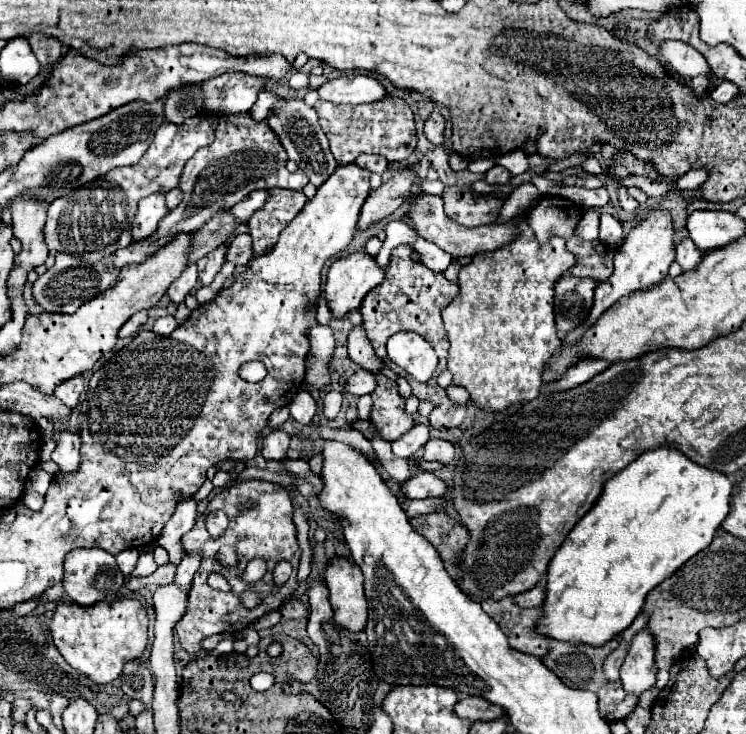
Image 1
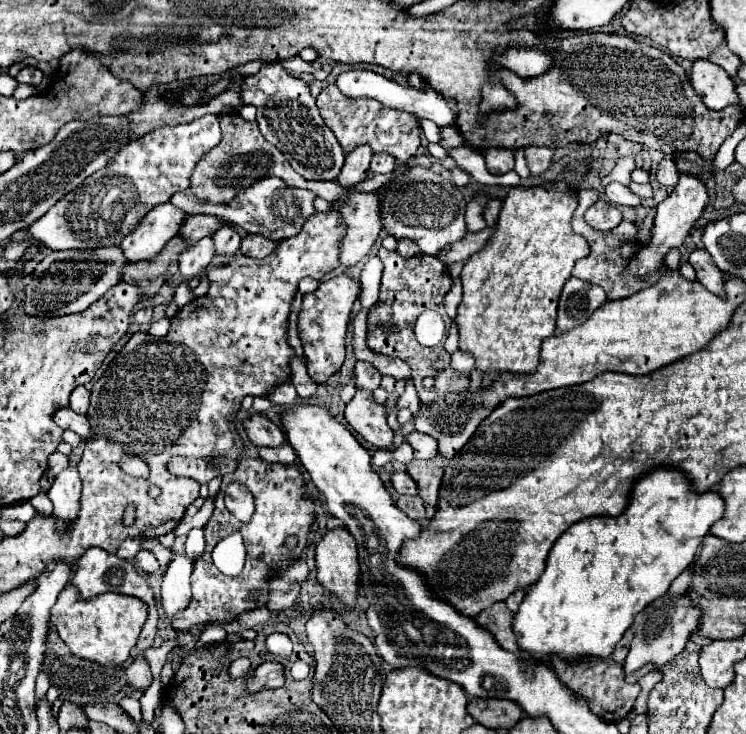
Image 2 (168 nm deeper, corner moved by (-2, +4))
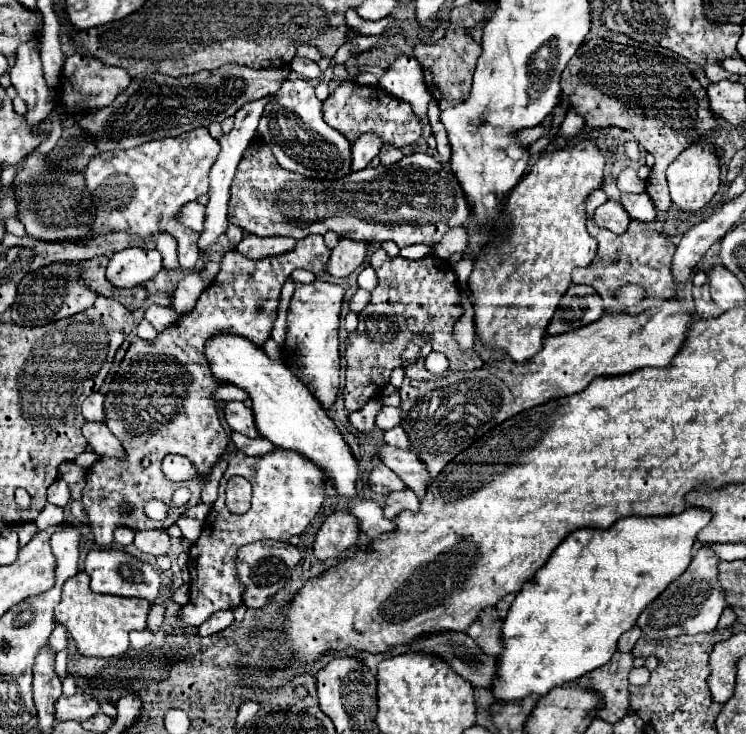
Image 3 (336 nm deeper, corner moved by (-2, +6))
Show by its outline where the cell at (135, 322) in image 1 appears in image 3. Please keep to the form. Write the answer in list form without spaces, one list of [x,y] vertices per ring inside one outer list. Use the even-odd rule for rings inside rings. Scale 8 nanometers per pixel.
[[[152,304],[146,312],[144,312],[144,318],[158,330],[162,332],[164,328],[168,328],[168,324],[174,324],[174,320],[178,318],[176,312],[172,308],[164,308],[164,306],[158,306],[158,304]]]

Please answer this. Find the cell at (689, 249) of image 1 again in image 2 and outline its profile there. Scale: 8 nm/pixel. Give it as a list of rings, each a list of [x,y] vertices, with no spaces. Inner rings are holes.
[[[702,248],[692,250],[688,262],[692,264],[692,268],[696,270],[696,278],[714,294],[724,294],[722,290],[722,282],[724,282],[724,272],[714,264],[714,260],[710,258],[710,254]]]

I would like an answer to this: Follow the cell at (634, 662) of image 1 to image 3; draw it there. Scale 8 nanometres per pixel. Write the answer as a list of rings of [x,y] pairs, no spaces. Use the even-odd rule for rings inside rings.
[[[702,546],[692,558],[690,566],[684,570],[684,574],[672,584],[668,584],[668,588],[640,614],[638,626],[642,628],[642,632],[652,638],[712,632],[724,608],[728,606],[724,588],[718,582],[718,562],[718,554],[712,548]]]

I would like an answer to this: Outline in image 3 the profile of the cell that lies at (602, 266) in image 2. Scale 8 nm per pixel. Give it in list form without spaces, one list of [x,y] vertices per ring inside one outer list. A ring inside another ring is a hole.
[[[598,190],[586,202],[586,206],[588,206],[588,234],[592,238],[596,238],[598,254],[596,254],[596,260],[590,266],[576,268],[572,272],[572,282],[592,286],[598,292],[598,296],[604,300],[604,312],[622,312],[622,306],[612,296],[612,292],[616,288],[624,286],[624,284],[630,284],[630,282],[644,286],[648,296],[656,298],[656,300],[666,300],[666,298],[676,296],[676,286],[672,282],[672,272],[670,272],[672,256],[674,256],[674,250],[676,250],[672,240],[668,236],[662,236],[654,226],[642,224],[638,220],[630,222],[628,230],[620,236],[610,232],[610,230],[604,230],[600,226],[596,226],[594,220],[592,220],[594,210],[606,200],[608,200],[608,196],[602,190]],[[612,258],[618,258],[618,262],[612,262]]]

